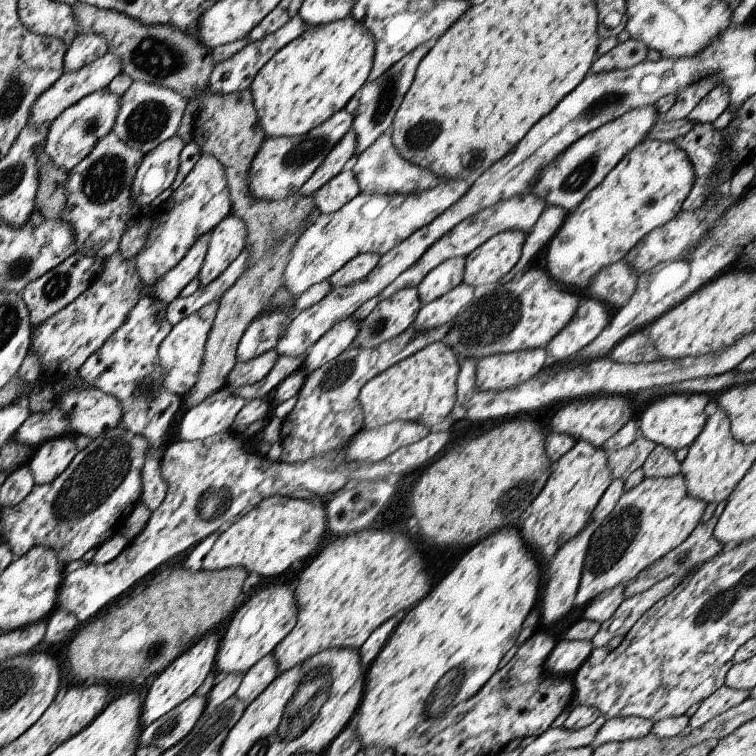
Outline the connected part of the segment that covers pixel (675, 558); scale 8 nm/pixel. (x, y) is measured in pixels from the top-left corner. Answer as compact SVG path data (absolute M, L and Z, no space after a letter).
M712 516L707 522L698 523L698 526L692 531L692 534L686 540L677 546L674 550L667 552L662 558L653 562L647 569L644 569L642 574L638 575L636 579L630 581L625 585L624 596L626 599L632 598L637 594L642 594L647 591L651 586L654 586L658 581L668 578L675 574L686 575L693 567L702 565L708 559L715 557L717 554L724 552L724 546L712 534L715 529L718 518Z

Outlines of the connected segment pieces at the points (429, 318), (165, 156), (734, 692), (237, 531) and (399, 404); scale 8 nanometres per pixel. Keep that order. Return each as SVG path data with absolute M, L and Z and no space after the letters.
M460 283L449 293L434 299L430 304L422 305L412 325L421 333L422 331L450 323L459 313L459 310L474 298L473 294L474 289L471 286Z
M174 135L144 155L131 186L131 197L136 207L147 208L164 190L171 190L184 145L184 141Z
M726 684L722 685L714 694L705 698L698 705L698 710L689 720L692 730L700 728L714 717L720 716L731 708L742 704L748 697L750 697L749 690L733 689Z
M284 495L265 498L258 503L257 507L252 508L248 514L242 516L240 520L236 520L230 528L218 536L211 550L204 557L203 568L217 571L228 567L242 567L249 572L256 572L264 578L274 578L274 576L282 574L286 568L290 568L296 560L306 562L306 558L310 560L318 552L322 547L320 542L324 540L326 520L325 507L318 501L312 502Z
M436 341L371 378L359 394L364 428L377 429L392 421L412 421L426 426L444 420L453 409L461 364L452 348Z

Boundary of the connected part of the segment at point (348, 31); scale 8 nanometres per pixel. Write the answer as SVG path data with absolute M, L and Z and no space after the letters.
M351 15L342 20L310 26L298 38L281 48L254 77L251 84L253 103L259 123L268 137L295 137L306 134L345 108L370 76L375 55L373 34Z

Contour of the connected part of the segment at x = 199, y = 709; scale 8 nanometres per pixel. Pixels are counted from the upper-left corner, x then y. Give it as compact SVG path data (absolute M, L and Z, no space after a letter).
M197 692L170 712L145 727L139 736L139 746L157 746L162 752L188 736L200 717L206 712L207 697Z

